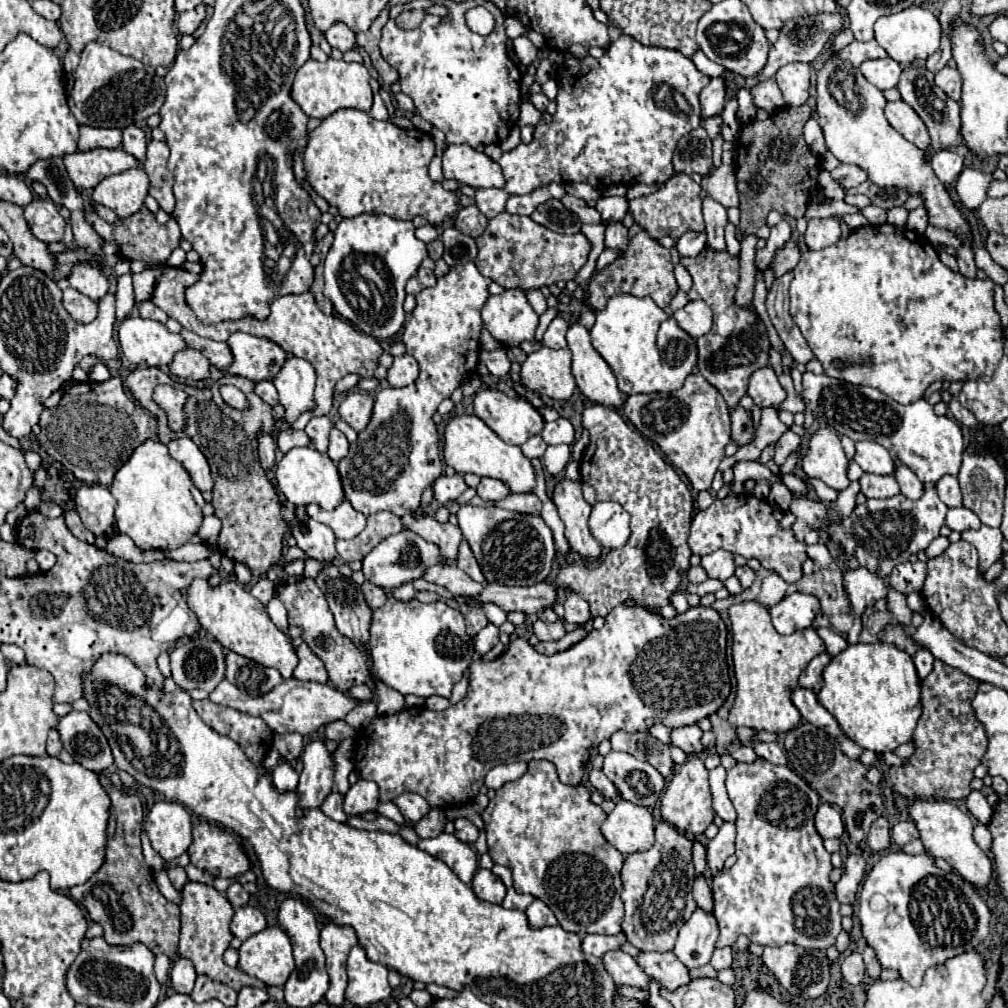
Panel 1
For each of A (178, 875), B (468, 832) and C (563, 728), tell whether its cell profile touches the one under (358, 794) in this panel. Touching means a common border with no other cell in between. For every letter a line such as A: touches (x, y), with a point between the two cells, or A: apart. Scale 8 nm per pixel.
A: apart
B: apart
C: touches (376, 785)

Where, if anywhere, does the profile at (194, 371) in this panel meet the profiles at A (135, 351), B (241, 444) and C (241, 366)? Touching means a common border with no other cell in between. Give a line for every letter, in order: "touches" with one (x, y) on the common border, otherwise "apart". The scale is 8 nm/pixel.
A: touches (174, 356)
B: touches (174, 377)
C: apart

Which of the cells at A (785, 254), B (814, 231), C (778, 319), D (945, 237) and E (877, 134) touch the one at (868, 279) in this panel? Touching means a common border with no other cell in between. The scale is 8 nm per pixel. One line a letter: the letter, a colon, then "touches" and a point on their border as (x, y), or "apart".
A: touches (798, 261)
B: touches (824, 247)
C: touches (794, 320)
D: touches (929, 241)
E: touches (966, 275)

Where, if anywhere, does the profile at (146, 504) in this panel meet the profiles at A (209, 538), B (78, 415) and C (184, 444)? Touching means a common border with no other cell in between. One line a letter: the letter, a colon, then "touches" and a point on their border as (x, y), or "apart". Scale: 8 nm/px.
A: touches (200, 525)
B: touches (127, 461)
C: touches (184, 469)

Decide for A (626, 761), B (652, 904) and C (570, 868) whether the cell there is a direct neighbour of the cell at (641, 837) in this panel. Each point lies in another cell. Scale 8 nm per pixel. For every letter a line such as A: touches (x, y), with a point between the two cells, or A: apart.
A: touches (634, 803)
B: touches (649, 847)
C: touches (608, 841)

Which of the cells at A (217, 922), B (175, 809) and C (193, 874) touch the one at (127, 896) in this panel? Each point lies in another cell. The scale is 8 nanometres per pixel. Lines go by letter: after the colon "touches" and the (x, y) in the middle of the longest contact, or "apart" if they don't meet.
A: touches (179, 931)
B: touches (144, 820)
C: apart

